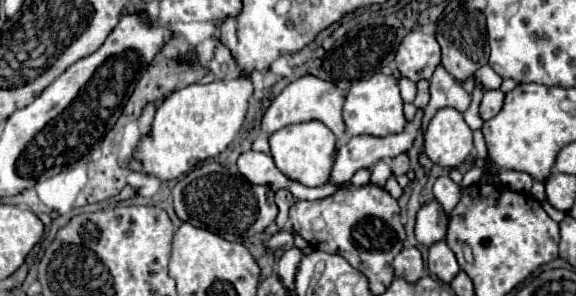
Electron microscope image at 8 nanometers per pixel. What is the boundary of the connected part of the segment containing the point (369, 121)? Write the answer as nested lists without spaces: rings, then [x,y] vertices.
[[[374,74],[368,80],[360,80],[352,84],[352,88],[346,94],[344,102],[344,122],[346,122],[346,132],[350,136],[358,134],[372,134],[372,136],[388,136],[388,134],[398,134],[404,130],[406,120],[402,112],[402,98],[400,98],[400,88],[392,76],[384,74]]]

